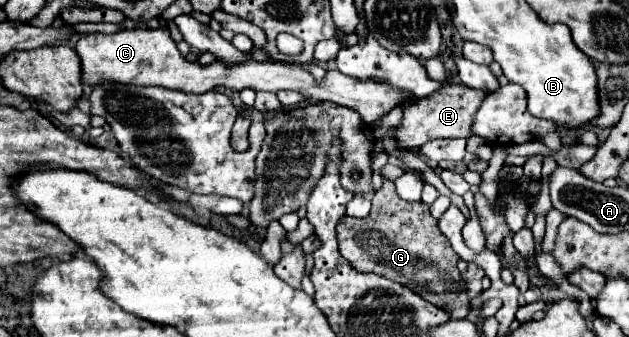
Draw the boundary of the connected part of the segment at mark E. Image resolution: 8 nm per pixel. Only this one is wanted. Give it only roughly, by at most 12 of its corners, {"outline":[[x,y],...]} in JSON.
{"outline":[[446,85],[404,107],[394,139],[404,151],[470,137],[486,93]]}

